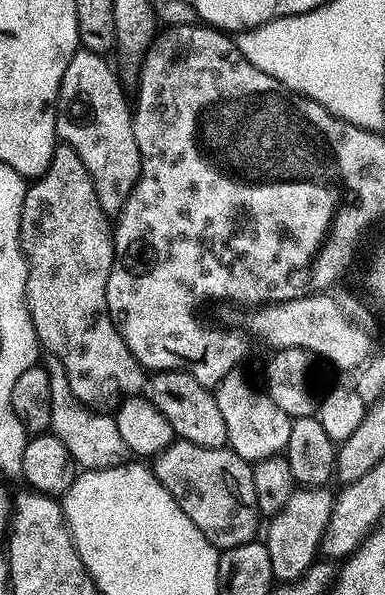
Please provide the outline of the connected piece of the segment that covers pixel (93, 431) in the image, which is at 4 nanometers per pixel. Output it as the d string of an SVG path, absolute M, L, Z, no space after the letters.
M45 352L40 359L41 366L48 373L49 388L51 390L50 403L50 431L57 436L68 449L71 460L85 470L118 467L127 462L131 456L111 414L91 413L91 408L79 403L71 392L64 365L55 354Z

